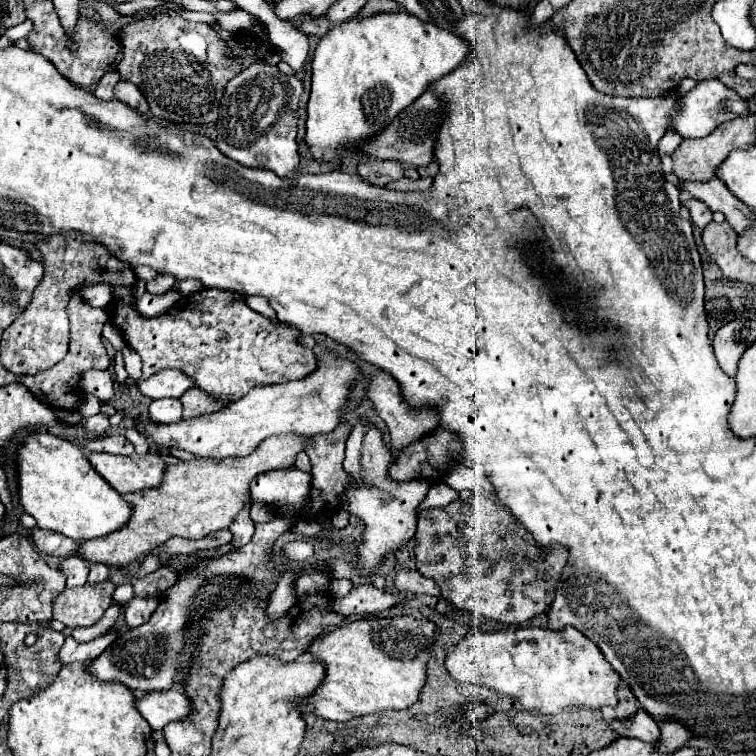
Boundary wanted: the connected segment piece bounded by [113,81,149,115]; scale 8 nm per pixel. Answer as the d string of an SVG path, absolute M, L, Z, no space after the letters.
M119 81L119 83L115 85L113 93L115 93L115 99L127 103L127 105L129 105L131 109L135 109L135 111L139 111L139 113L143 113L143 115L149 111L149 105L147 105L145 97L139 93L139 89L137 89L133 83L129 83L129 81Z

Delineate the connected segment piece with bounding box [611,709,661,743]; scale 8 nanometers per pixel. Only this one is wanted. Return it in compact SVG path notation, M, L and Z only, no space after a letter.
M637 709L635 715L625 719L625 721L613 719L611 729L617 731L619 737L637 737L637 739L647 741L647 743L659 741L659 735L661 735L653 717L649 717L649 713L645 713L643 709Z

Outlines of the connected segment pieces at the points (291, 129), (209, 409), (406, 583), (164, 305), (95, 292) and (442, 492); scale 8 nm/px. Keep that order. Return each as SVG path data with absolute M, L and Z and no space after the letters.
M253 63L235 75L219 101L219 119L215 123L217 149L245 167L261 167L287 177L299 167L297 151L297 103L303 93L297 75L283 75L277 67Z
M193 387L185 391L179 401L183 403L183 417L197 417L201 413L213 413L217 409L223 409L227 403L223 399L217 399L199 387Z
M397 569L395 575L395 587L403 593L427 593L427 595L439 595L439 587L433 579L421 575L417 569Z
M169 289L163 295L153 295L153 293L145 291L141 295L141 299L137 301L137 311L143 317L157 317L157 315L165 313L165 309L169 309L173 303L177 303L179 297L181 297L181 291L177 291L177 289Z
M91 285L81 291L81 299L91 307L105 307L111 301L109 285Z
M445 483L434 484L430 487L429 493L425 495L425 499L421 501L419 511L429 509L429 507L445 507L455 499L457 499L457 491L453 491Z

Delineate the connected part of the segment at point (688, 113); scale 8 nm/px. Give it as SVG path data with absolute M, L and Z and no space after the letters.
M707 79L697 83L685 97L681 97L681 113L673 115L671 121L675 123L675 129L683 135L683 137L705 137L711 131L715 131L721 123L733 121L737 117L747 117L751 115L749 109L749 101L741 99L737 93L733 93L733 89L725 87L721 81L717 79Z

